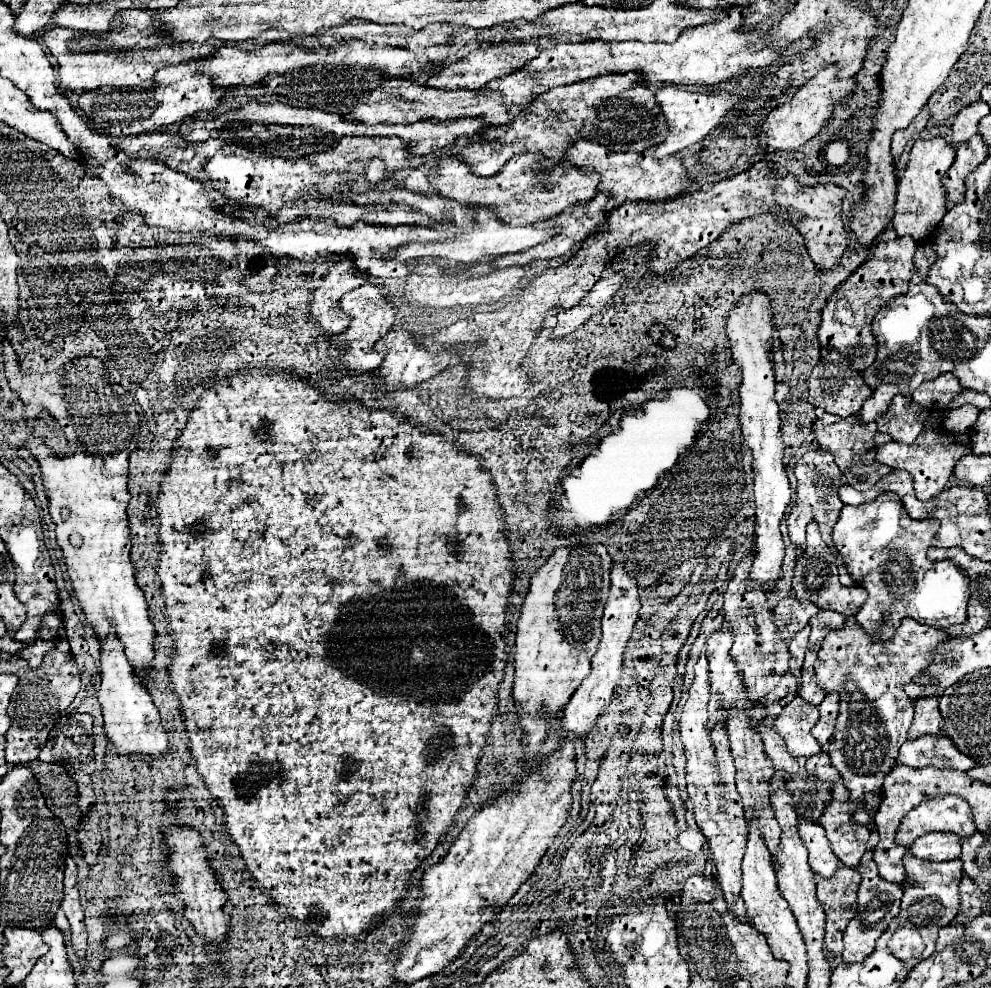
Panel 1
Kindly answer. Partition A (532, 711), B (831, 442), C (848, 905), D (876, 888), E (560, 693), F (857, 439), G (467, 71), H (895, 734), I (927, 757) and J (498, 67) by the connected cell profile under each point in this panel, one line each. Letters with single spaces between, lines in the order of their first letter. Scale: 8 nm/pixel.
A E
B F
C
D
G J
H
I

